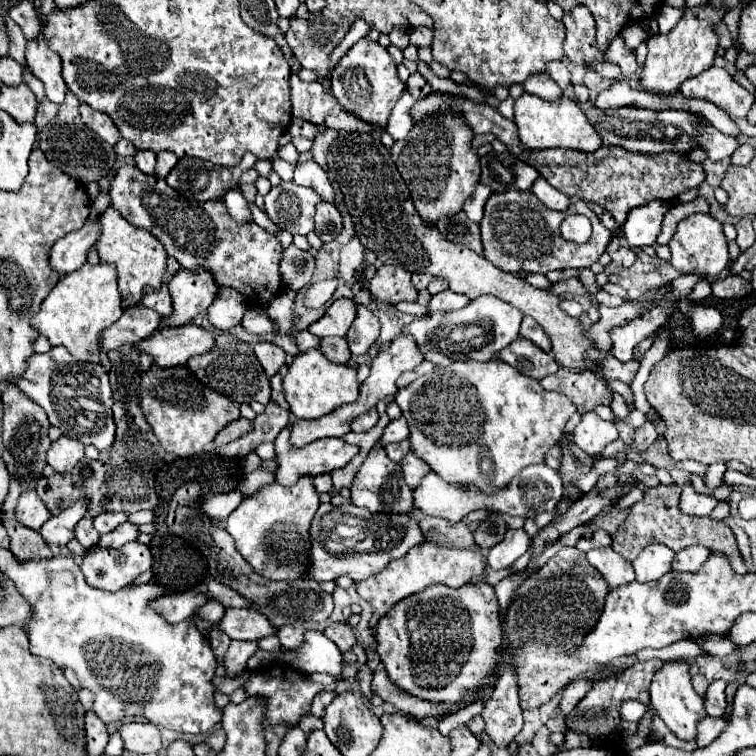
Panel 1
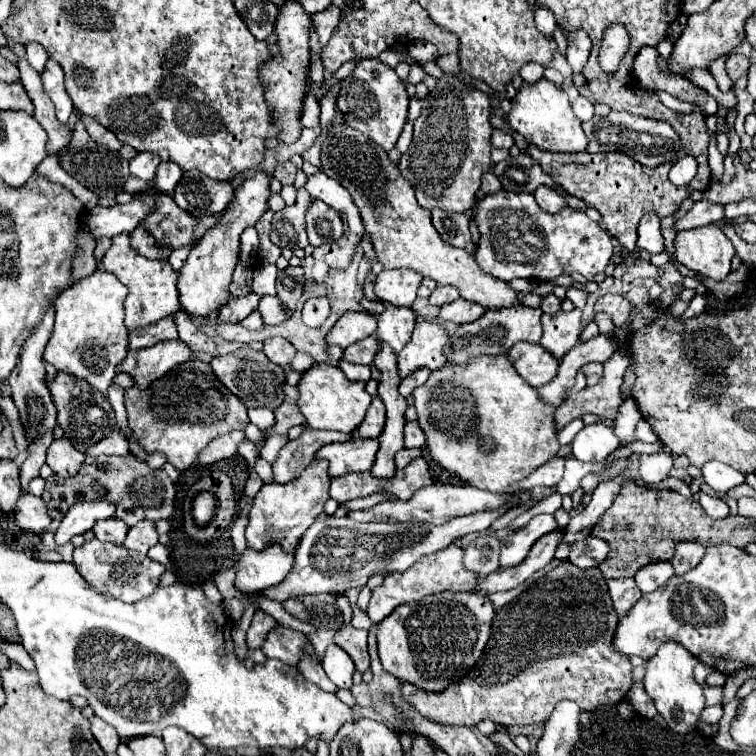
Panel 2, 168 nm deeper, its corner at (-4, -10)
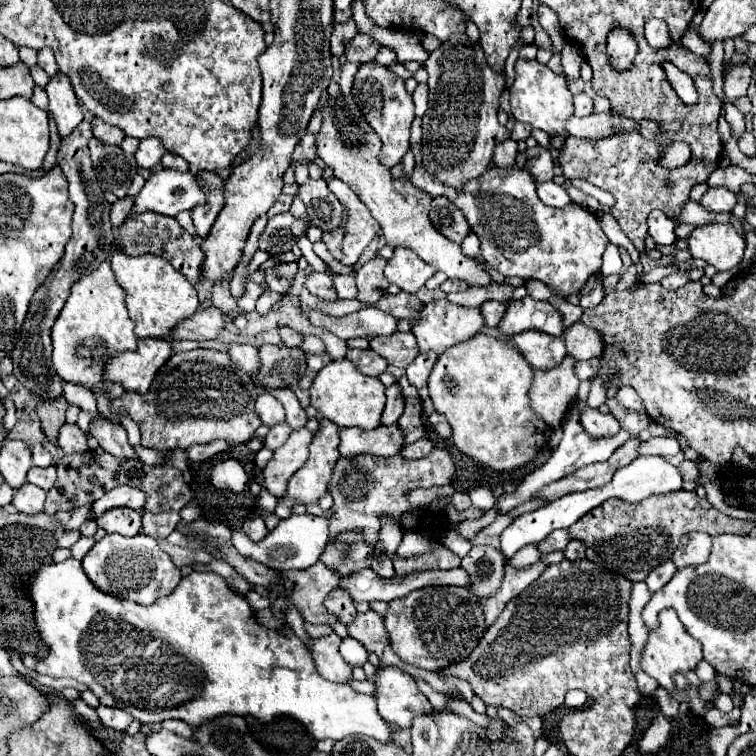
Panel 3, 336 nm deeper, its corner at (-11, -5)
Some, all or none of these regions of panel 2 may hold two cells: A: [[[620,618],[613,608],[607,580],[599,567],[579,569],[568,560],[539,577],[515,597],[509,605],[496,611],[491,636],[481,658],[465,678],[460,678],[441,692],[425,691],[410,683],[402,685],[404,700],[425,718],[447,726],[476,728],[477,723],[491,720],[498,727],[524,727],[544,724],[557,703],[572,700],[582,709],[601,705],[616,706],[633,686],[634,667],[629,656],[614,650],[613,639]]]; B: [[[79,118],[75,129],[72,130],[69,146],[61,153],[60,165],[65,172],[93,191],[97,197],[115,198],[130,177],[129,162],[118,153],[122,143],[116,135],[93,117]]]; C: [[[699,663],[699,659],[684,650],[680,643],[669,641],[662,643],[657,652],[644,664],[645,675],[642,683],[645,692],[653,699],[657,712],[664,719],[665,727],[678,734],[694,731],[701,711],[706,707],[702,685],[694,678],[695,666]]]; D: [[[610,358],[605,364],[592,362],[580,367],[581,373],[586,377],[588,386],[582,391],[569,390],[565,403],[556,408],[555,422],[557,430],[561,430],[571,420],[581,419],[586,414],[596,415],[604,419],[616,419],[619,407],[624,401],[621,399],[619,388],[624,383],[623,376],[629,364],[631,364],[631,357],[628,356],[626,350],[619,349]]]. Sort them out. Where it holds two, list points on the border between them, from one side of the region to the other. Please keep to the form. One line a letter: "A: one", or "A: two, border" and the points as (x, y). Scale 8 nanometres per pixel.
A: one
B: two, border (79, 119), (86, 132), (98, 144), (103, 144), (117, 152)
C: one
D: two, border (602, 364), (603, 369), (600, 379), (595, 384), (588, 386)

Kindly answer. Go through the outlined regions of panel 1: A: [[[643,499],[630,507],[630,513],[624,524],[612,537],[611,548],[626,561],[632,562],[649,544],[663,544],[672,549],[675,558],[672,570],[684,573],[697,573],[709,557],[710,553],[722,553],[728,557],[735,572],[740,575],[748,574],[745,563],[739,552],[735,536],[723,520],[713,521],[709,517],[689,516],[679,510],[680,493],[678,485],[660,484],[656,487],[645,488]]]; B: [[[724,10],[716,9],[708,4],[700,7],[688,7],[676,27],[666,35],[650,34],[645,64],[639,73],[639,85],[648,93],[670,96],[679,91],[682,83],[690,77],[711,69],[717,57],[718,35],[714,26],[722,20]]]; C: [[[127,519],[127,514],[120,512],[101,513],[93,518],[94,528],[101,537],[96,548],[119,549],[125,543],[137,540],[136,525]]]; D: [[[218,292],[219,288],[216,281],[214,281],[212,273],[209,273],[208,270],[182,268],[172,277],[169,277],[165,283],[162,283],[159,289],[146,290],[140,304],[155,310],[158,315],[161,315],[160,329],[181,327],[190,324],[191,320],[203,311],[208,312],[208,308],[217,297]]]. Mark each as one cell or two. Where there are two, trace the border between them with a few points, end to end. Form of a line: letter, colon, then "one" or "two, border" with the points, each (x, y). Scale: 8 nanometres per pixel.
A: two, border (674, 552), (692, 544), (700, 544), (710, 552)
B: one
C: two, border (127, 521), (113, 530), (100, 535)
D: two, border (166, 281), (172, 308), (171, 312), (162, 318)

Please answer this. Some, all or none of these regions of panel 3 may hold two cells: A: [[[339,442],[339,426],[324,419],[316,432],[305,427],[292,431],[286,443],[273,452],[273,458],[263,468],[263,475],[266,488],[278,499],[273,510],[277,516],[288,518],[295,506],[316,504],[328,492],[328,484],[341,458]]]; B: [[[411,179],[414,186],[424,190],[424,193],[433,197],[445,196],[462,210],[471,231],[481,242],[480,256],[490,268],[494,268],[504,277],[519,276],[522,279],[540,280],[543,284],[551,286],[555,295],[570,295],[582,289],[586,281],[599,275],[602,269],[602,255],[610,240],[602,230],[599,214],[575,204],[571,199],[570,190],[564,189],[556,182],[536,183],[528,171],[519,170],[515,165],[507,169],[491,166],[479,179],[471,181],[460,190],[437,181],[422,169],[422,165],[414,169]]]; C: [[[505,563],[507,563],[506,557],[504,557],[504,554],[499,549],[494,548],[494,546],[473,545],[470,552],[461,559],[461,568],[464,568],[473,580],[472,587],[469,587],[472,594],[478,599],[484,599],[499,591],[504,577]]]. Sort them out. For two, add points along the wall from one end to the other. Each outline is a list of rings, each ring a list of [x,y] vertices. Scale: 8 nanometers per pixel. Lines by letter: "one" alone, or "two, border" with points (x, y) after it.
A: two, border (315, 432), (308, 446), (307, 460), (287, 480), (283, 493), (278, 499)
B: two, border (537, 183), (537, 197), (543, 203), (563, 207), (572, 202)
C: one

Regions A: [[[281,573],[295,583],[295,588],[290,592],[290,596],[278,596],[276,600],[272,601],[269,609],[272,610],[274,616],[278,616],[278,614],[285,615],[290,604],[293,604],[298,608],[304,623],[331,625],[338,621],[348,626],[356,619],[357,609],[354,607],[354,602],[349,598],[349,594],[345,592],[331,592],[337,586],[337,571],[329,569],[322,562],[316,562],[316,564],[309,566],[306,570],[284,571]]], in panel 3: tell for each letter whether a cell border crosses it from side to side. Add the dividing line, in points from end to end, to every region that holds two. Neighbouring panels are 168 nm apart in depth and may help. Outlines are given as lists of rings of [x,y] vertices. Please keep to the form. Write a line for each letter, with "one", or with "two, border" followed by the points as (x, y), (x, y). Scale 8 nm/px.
A: two, border (330, 592), (325, 596), (322, 603), (326, 611), (337, 620)

